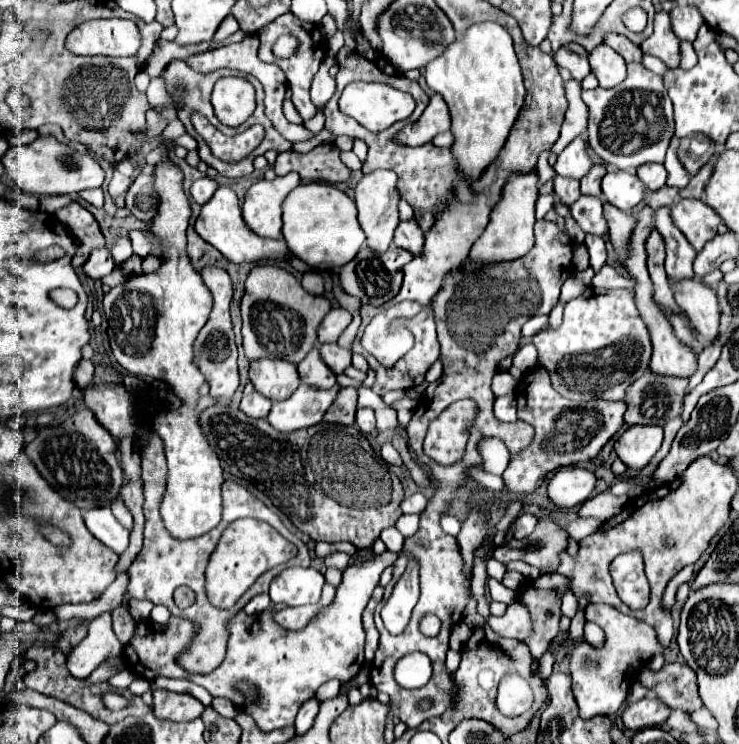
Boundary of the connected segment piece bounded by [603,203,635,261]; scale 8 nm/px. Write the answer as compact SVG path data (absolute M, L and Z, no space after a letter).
M603 203L603 215L609 225L609 239L619 255L619 261L623 261L627 257L627 245L629 245L631 231L635 227L635 217L609 203Z

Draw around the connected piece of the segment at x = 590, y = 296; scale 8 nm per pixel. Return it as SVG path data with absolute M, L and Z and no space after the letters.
M589 287L581 297L565 303L563 325L557 331L543 329L533 343L539 351L539 365L549 369L555 391L573 401L619 401L625 397L625 389L649 371L649 331L629 289L595 291Z

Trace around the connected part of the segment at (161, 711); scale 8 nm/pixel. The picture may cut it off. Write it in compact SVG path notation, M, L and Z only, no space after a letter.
M153 691L153 715L165 721L193 721L203 713L203 705L191 695L177 695L171 691Z

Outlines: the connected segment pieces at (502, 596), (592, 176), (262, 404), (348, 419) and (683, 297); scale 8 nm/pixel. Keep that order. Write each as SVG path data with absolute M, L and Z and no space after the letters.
M487 577L487 585L492 600L510 605L516 601L517 592L509 589L492 577Z
M593 165L591 171L581 179L581 193L591 197L601 197L601 179L607 173L605 165Z
M253 391L251 395L245 395L241 399L241 405L239 409L247 415L247 417L253 417L253 419L263 419L267 417L269 409L271 409L271 401L263 395L259 395L257 391Z
M341 387L337 399L325 413L327 423L341 423L353 425L355 423L355 409L357 409L357 391L353 387Z
M701 279L669 281L677 305L687 313L693 327L705 341L713 341L719 335L719 309L717 293L713 287L701 283Z

